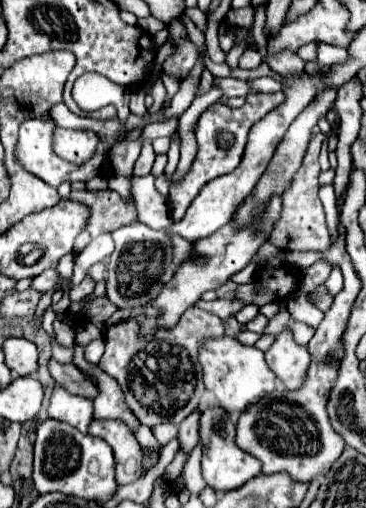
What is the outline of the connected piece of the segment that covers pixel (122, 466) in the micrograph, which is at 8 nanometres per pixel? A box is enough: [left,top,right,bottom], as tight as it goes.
[89,419,145,485]

